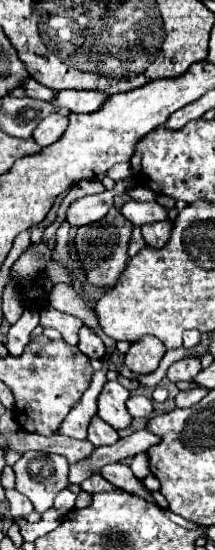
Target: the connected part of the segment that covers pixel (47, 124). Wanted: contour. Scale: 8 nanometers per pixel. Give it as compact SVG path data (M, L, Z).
M52 113L46 119L42 119L42 123L38 123L38 127L32 133L32 139L40 147L46 147L46 145L58 141L66 127L68 127L68 117L64 117L60 113Z

